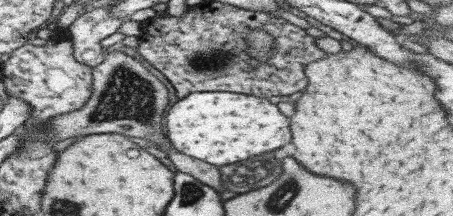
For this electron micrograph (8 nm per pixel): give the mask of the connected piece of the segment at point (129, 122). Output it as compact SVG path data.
M117 50L104 51L102 62L90 67L90 72L92 74L92 95L82 109L54 116L50 126L46 126L47 138L51 138L51 143L80 135L96 135L108 132L122 134L129 139L131 137L132 139L134 137L145 139L168 152L164 155L177 171L192 175L196 180L214 188L214 190L224 190L220 174L214 166L210 166L206 162L198 162L190 156L176 152L168 144L168 140L164 138L165 132L161 114L168 104L167 90L141 63Z

